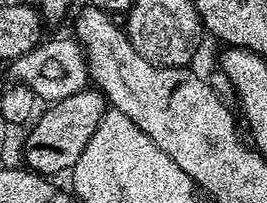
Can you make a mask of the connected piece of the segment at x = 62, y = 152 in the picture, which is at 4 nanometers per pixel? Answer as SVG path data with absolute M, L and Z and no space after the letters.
M87 86L68 98L53 101L47 108L50 109L29 125L30 133L26 136L26 149L22 156L26 159L24 164L29 171L54 178L57 172L66 174L73 169L80 154L84 154L84 146L88 146L88 138L96 134L96 126L100 126L100 118L104 118L108 105L101 92Z

